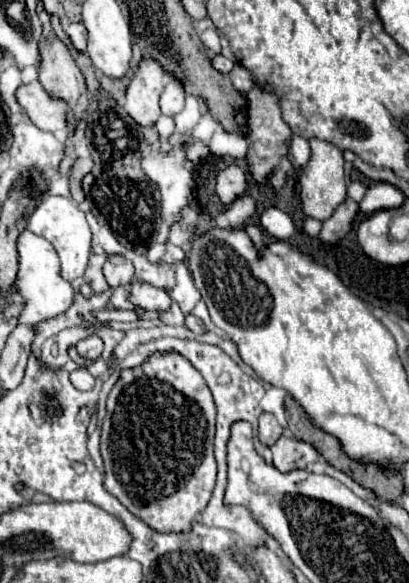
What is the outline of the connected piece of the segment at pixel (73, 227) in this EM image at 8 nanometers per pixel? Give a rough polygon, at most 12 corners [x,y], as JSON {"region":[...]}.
{"region":[[45,195],[29,231],[47,239],[61,277],[83,277],[91,227],[71,197]]}

